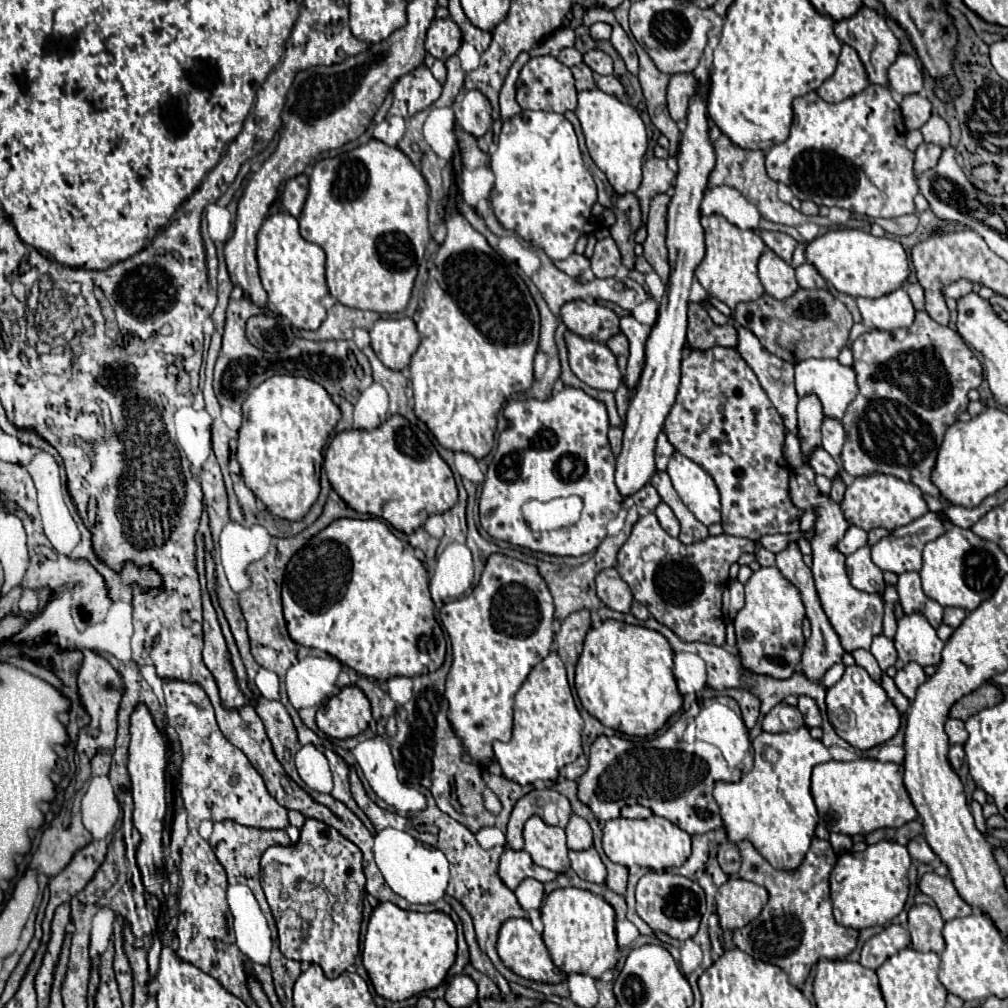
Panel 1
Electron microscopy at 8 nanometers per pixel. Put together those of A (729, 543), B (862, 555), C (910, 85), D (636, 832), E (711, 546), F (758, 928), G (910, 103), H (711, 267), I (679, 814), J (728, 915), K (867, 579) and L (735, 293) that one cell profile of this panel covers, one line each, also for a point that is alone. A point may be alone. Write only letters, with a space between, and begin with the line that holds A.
A E
B K
C
D
F
G
H L
I
J

